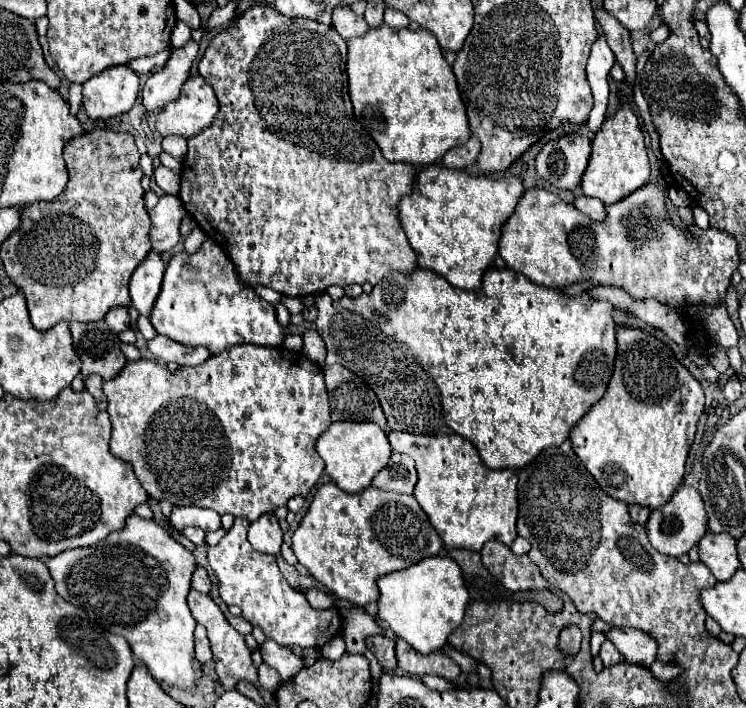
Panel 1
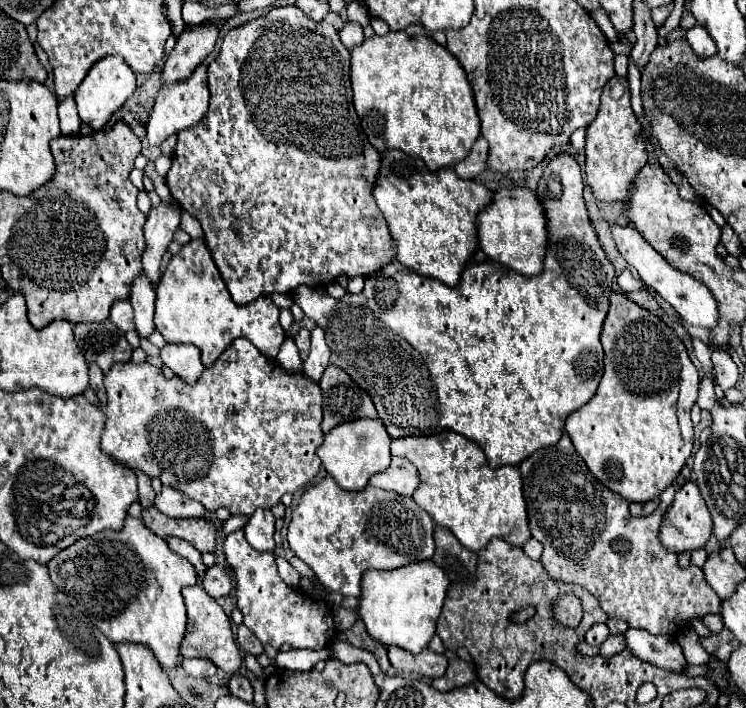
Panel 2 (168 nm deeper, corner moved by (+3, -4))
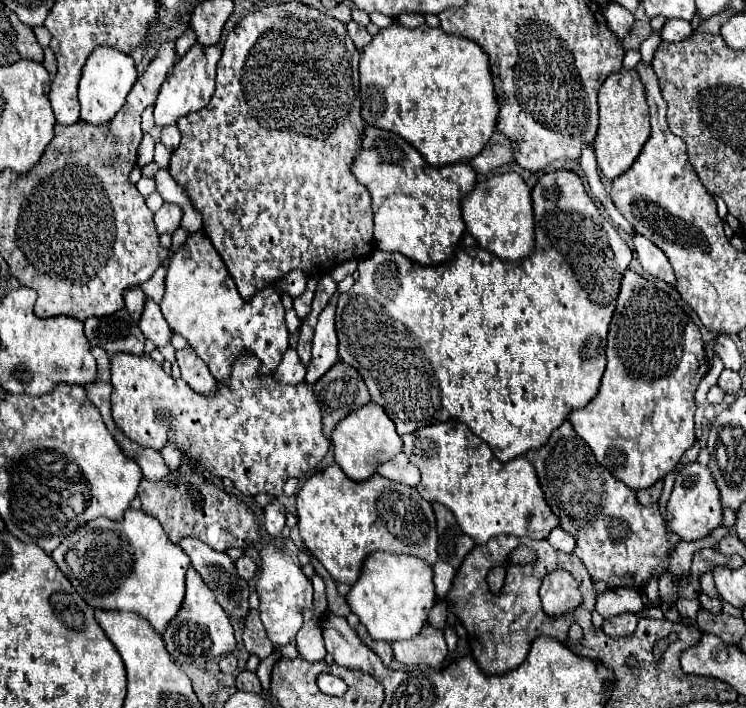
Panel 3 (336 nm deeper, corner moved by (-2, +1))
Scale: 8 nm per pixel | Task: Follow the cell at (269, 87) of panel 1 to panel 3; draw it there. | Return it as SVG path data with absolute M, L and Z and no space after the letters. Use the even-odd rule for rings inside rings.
M285 2L275 6L265 6L257 12L247 14L237 26L227 34L223 56L217 64L217 88L211 102L193 114L187 114L177 120L181 132L181 144L171 156L169 172L177 184L181 184L193 206L203 214L205 234L211 238L215 250L223 258L231 278L237 284L237 290L243 298L255 296L261 288L277 284L291 270L301 270L307 278L319 278L333 270L337 262L349 258L365 258L375 246L373 236L373 210L371 210L371 194L357 178L351 174L351 162L359 152L359 142L363 140L365 122L361 120L361 100L359 100L359 50L351 42L345 24L337 18L331 18L319 12L313 6L305 6L301 2Z

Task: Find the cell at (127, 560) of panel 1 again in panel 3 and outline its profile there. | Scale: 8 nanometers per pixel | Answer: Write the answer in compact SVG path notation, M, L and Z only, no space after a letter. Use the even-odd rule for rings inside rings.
M127 508L121 522L95 518L71 532L51 554L79 596L95 610L135 612L159 634L181 610L185 598L185 572L191 566L187 554L173 544L161 524L143 510Z

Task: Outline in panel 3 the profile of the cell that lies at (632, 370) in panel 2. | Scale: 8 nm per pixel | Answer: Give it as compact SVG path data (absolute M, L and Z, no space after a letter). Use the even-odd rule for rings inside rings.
M625 270L621 292L617 298L617 308L609 324L607 370L601 388L587 406L571 410L569 422L573 424L575 432L589 444L601 466L605 466L615 478L619 478L625 486L629 486L635 492L651 488L657 480L665 478L677 466L681 456L695 444L695 390L707 370L709 362L703 350L699 328L655 284L631 270Z

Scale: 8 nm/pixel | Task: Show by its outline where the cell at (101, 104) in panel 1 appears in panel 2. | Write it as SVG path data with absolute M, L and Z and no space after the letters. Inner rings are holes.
M108 55L100 61L96 61L92 65L92 69L86 73L78 91L74 93L74 101L76 101L76 109L78 109L80 119L84 123L88 123L94 131L102 129L108 123L108 119L114 115L114 111L118 111L132 97L134 89L136 89L134 71L124 63L122 57Z

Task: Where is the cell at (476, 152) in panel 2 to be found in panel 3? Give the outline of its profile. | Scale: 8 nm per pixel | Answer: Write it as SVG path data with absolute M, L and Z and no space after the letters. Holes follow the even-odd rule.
M495 132L491 136L491 140L487 142L487 146L481 150L481 154L477 154L469 164L473 166L475 172L487 174L495 168L501 168L501 166L509 164L511 160L513 160L513 148L511 148L509 138Z

